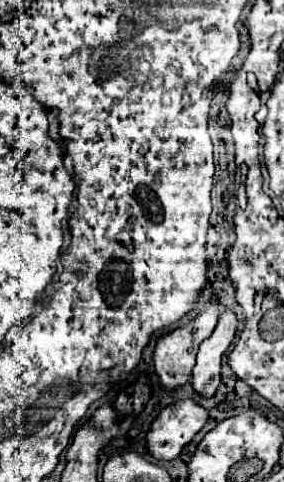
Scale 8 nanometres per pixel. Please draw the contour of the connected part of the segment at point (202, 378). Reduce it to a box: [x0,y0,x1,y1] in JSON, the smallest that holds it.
[192,310,236,398]

